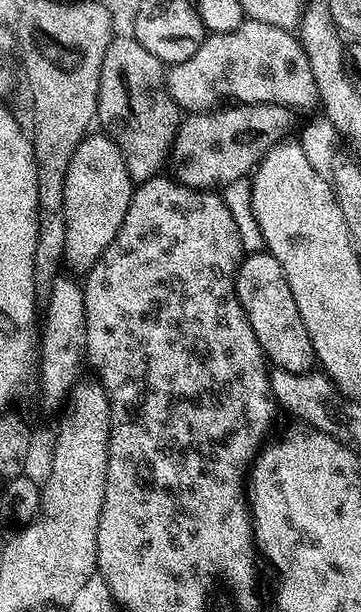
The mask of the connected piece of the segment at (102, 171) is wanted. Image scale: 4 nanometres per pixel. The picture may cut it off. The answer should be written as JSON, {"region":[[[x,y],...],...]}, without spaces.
{"region":[[[89,133],[82,140],[82,144],[78,144],[74,157],[66,168],[64,256],[70,266],[72,264],[81,268],[93,266],[102,256],[102,252],[110,248],[110,240],[118,236],[118,228],[122,228],[122,220],[126,220],[126,208],[130,208],[134,189],[119,143],[107,133],[96,133]]]}

